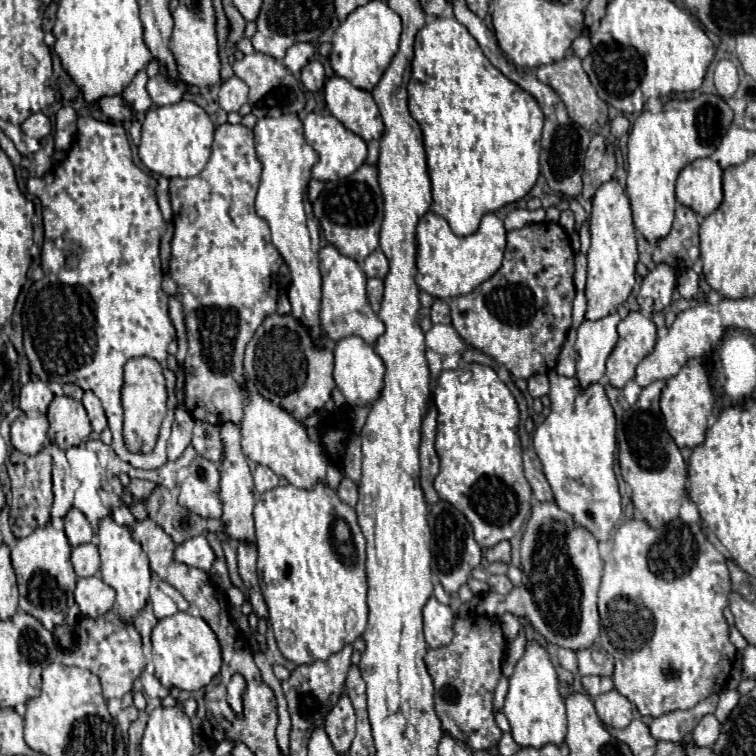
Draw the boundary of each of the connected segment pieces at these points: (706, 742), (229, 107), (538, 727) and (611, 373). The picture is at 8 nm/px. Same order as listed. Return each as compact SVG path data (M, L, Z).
M706 714L694 728L692 740L694 744L700 744L700 746L712 746L718 740L718 734L720 734L720 722L716 720L714 714Z
M232 76L226 82L220 84L220 92L218 92L218 102L226 112L238 110L248 98L248 86L246 82L242 82L240 78Z
M530 642L526 646L524 656L516 664L514 674L510 676L510 688L502 710L510 722L512 736L518 746L522 748L528 748L528 746L542 748L546 744L562 746L566 738L564 698L558 692L558 676L550 660L550 654L536 642Z
M630 312L618 324L620 340L606 362L606 376L614 388L624 388L636 374L636 366L656 344L656 326L640 312Z

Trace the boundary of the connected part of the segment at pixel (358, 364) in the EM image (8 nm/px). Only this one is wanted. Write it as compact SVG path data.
M346 336L346 338L336 342L336 348L334 348L334 382L352 408L372 404L382 390L382 384L384 384L382 378L384 378L384 362L368 342L364 342L360 336Z

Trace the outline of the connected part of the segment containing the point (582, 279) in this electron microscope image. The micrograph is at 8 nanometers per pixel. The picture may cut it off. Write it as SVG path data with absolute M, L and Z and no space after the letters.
M576 254L576 272L574 272L574 286L578 292L584 290L586 286L586 256Z

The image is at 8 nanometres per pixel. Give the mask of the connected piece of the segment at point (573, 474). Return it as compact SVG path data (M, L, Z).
M554 370L548 372L550 376L550 414L548 418L536 428L534 432L534 450L542 462L542 470L548 478L548 484L552 486L554 500L560 504L562 510L570 512L576 520L576 524L588 528L596 540L608 540L610 530L620 520L622 508L620 508L620 492L618 482L614 476L614 452L616 452L616 418L614 410L610 406L610 400L606 396L606 390L600 382L590 384L588 388L580 388L580 382L576 376L560 376Z

